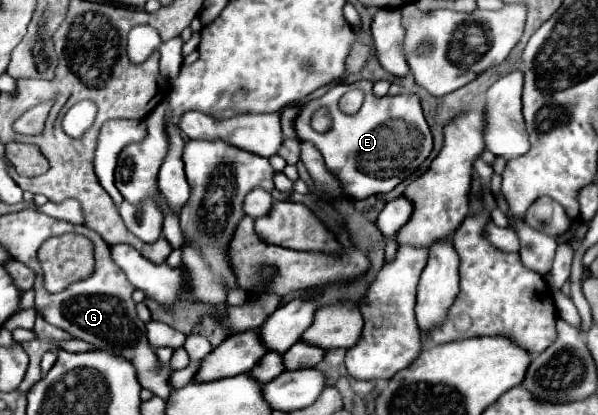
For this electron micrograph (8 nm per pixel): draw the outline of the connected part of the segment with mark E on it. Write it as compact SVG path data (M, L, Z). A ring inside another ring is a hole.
M373 81L339 83L331 87L323 97L309 101L295 119L295 133L299 141L309 141L321 151L325 165L333 175L337 175L337 179L345 187L347 197L351 199L365 199L369 195L393 191L429 157L433 149L433 135L423 117L419 97L375 97ZM349 89L361 89L365 93L365 103L355 115L345 115L337 105L341 95ZM319 107L327 107L333 117L333 127L327 133L315 133L309 125L311 115Z

